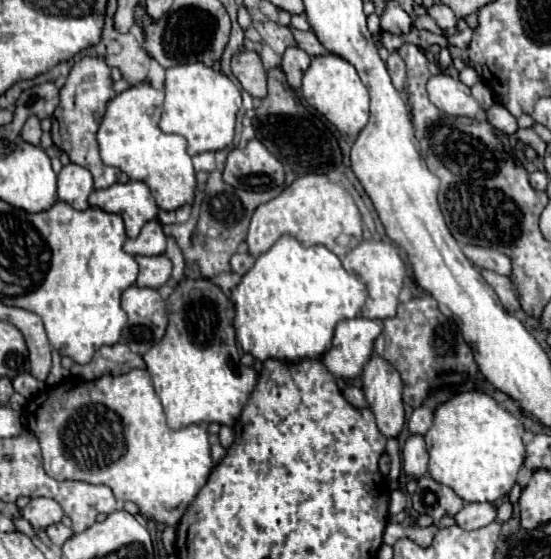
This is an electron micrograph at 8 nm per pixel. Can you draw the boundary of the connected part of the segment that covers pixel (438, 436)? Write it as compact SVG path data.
M482 390L452 396L434 412L434 424L424 434L430 454L430 476L450 486L464 502L496 502L506 496L524 464L524 424Z

